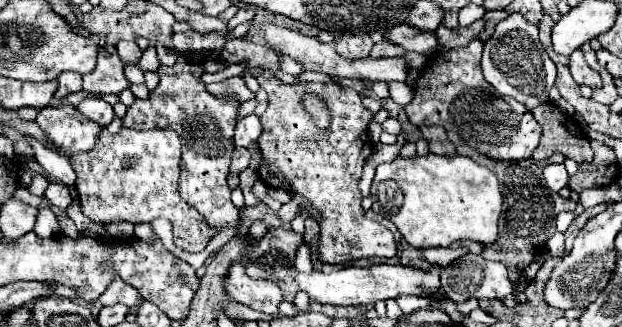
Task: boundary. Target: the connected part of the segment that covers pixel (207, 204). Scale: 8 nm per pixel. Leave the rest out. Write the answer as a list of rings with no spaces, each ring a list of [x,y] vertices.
[[[178,52],[178,62],[168,68],[168,80],[162,78],[160,80],[160,88],[156,88],[154,92],[150,92],[148,100],[136,100],[122,124],[126,128],[134,128],[134,130],[152,130],[152,128],[170,128],[174,132],[180,134],[182,140],[182,161],[181,174],[178,181],[179,193],[188,204],[192,204],[194,208],[198,208],[198,212],[218,230],[222,230],[226,224],[236,222],[240,218],[240,210],[232,204],[230,200],[230,188],[226,182],[226,176],[230,172],[230,160],[232,160],[232,152],[234,152],[234,128],[236,128],[236,118],[238,118],[238,108],[240,102],[232,96],[214,96],[206,90],[204,82],[202,82],[202,74],[204,74],[204,60],[192,60],[186,58],[184,54]]]

